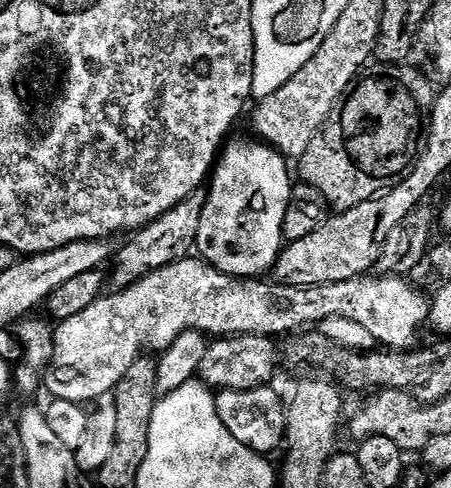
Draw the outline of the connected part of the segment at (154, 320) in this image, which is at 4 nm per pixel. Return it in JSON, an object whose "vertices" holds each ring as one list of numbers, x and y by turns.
{"vertices":[[201,259,177,261,160,271,152,271,132,287,111,292,111,297,99,297,96,303,92,303,92,307,80,311,80,315,72,315,72,319,57,322,52,359,50,366,44,371,44,389,51,393,51,398,59,401,97,402,102,399,97,397,102,397,105,393,106,396,113,394,120,379,124,379,124,374,128,372,128,367,132,367,132,363,136,363,136,359,143,356,144,351,166,349,176,343,180,335,193,329,214,339,237,337,239,334,258,334,274,339,278,337,277,333,290,335,303,327,317,327,321,321,343,317,352,319,352,323,361,323,367,331,372,331,372,339,379,346,390,351,410,351,419,344,417,341,422,328,427,328,431,298,425,297,422,294,425,292,405,276,394,276,363,275,340,283,313,285,305,289,280,285,270,279,230,277,221,273,215,265,207,265]]}

